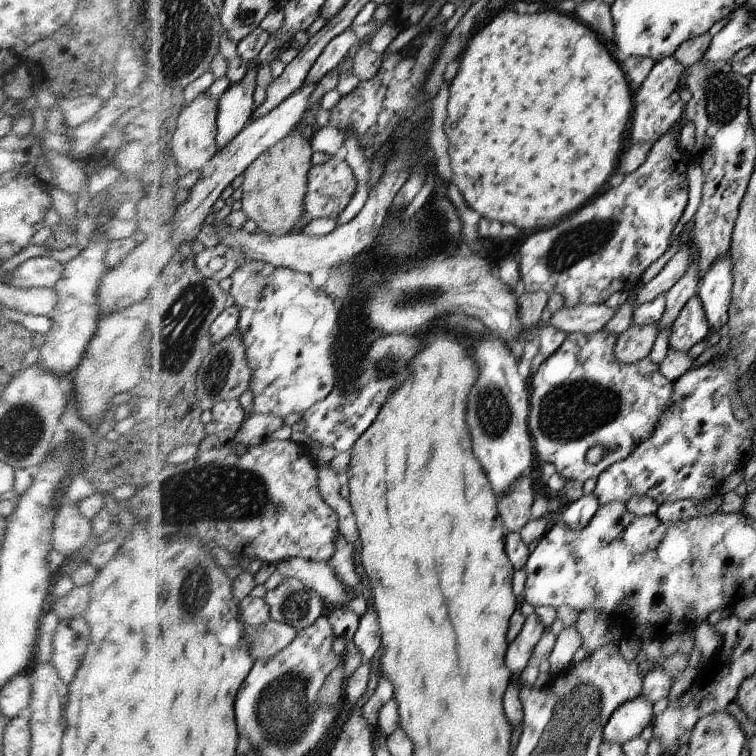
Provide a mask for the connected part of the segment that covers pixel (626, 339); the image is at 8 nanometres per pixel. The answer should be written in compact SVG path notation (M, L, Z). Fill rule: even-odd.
M657 323L632 324L618 335L616 356L619 363L634 364L649 356L656 344L660 328Z

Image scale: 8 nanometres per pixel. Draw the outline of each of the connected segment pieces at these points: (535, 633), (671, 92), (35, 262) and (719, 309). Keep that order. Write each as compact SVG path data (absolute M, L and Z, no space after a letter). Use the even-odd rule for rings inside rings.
M535 614L526 617L525 624L518 637L510 644L510 670L514 674L520 674L529 666L530 658L539 641L545 634L545 627Z
M674 55L663 58L655 63L642 86L634 96L633 125L630 128L632 144L640 142L656 142L676 124L680 118L681 107L677 92L680 89L680 76L686 67L678 62Z
M30 258L12 272L7 284L14 288L53 288L62 277L62 272L64 265L54 258Z
M727 256L704 274L699 283L697 296L701 300L710 335L721 334L728 326L732 288L732 266Z

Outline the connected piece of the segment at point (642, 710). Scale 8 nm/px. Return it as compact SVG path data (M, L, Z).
M641 694L634 700L622 704L608 720L604 730L604 742L623 745L635 737L653 722L653 704Z

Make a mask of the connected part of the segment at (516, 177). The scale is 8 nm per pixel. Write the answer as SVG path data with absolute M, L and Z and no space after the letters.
M514 10L500 12L494 20L490 20L484 28L480 28L466 44L466 50L460 58L458 76L450 84L450 100L448 100L448 118L444 122L444 132L448 137L448 156L450 156L450 170L456 188L462 192L464 200L470 204L472 210L482 214L484 218L498 220L502 224L514 224L520 230L534 232L540 228L548 228L562 220L564 216L576 212L580 206L584 206L588 200L592 200L600 190L600 186L606 184L606 180L612 176L612 172L618 166L618 156L622 152L624 136L628 130L628 122L632 116L632 92L626 84L624 72L612 58L612 54L606 50L604 40L600 40L588 26L576 22L574 18L560 14L560 12L536 12L536 14L516 14Z

